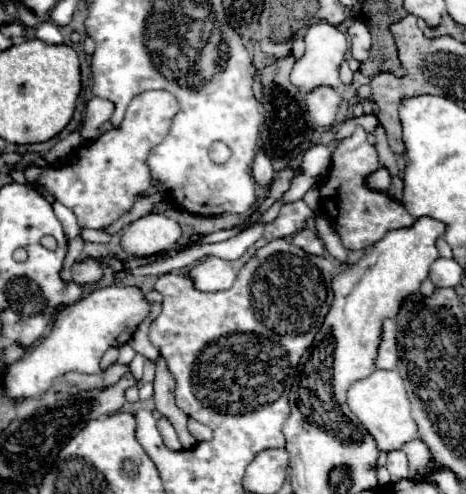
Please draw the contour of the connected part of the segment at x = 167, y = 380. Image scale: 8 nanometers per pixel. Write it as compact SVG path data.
M158 358L156 364L156 378L154 378L154 402L156 402L156 410L170 420L170 424L174 426L178 440L182 444L182 448L192 448L196 444L196 438L188 432L186 422L188 416L174 404L174 378L170 376L166 362L162 358Z

